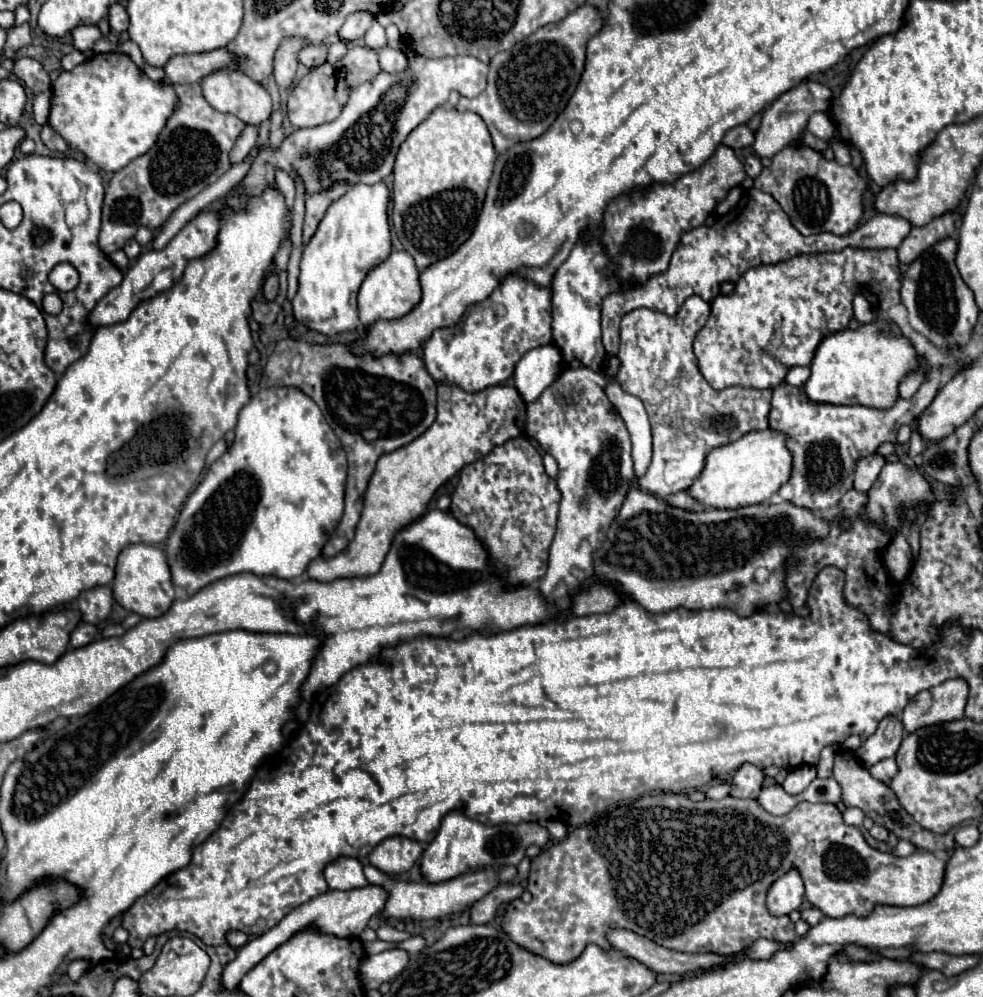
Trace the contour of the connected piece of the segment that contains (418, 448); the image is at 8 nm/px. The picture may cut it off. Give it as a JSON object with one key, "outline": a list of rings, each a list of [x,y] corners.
{"outline":[[[438,384],[438,416],[434,424],[410,444],[382,454],[376,468],[368,480],[364,494],[364,508],[358,520],[354,540],[346,550],[340,552],[342,558],[318,556],[308,564],[308,576],[318,582],[330,582],[334,578],[354,578],[372,576],[380,570],[382,560],[390,548],[394,532],[416,520],[434,492],[450,480],[462,466],[472,464],[486,456],[492,446],[504,444],[506,440],[524,434],[526,430],[526,404],[516,388],[512,386],[490,386],[482,392],[470,394],[452,384]]]}

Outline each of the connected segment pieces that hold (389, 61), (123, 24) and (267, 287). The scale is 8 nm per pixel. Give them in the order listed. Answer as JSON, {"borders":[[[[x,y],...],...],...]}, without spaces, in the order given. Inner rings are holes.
{"borders":[[[[384,46],[384,48],[378,50],[378,60],[380,60],[380,68],[384,72],[390,72],[390,74],[404,72],[410,66],[408,56],[402,50],[396,50],[396,48],[390,48],[390,46]]],[[[114,4],[110,8],[110,14],[108,14],[108,20],[110,20],[110,28],[114,34],[120,34],[128,28],[128,12],[122,4]]],[[[270,274],[264,282],[264,288],[262,288],[262,294],[266,300],[274,300],[278,296],[278,278],[274,274]]]]}

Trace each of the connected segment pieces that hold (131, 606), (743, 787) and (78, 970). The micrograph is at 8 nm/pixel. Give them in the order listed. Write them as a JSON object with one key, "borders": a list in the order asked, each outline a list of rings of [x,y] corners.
{"borders":[[[[130,544],[126,546],[116,564],[116,576],[114,576],[114,600],[140,616],[146,618],[158,618],[170,604],[174,602],[174,586],[170,584],[170,570],[166,568],[166,558],[164,552],[158,546],[148,546],[148,544]]],[[[742,764],[732,778],[730,796],[756,798],[762,790],[762,780],[764,780],[764,774],[760,768],[754,768],[754,764]]],[[[76,960],[68,965],[66,974],[71,980],[78,981],[90,969],[90,966],[86,960]]]]}

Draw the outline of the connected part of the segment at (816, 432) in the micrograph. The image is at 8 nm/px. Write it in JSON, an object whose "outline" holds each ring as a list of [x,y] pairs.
{"outline":[[[932,366],[924,374],[924,382],[918,392],[910,398],[898,398],[892,408],[878,410],[868,406],[834,406],[834,404],[814,404],[806,400],[798,386],[778,386],[772,394],[770,408],[770,428],[788,434],[788,448],[792,452],[792,476],[778,490],[778,494],[792,502],[794,506],[808,508],[812,512],[826,512],[838,506],[838,500],[852,490],[856,462],[864,456],[876,452],[884,442],[896,442],[896,432],[902,424],[912,424],[934,400],[940,388],[940,376],[944,368]]]}

